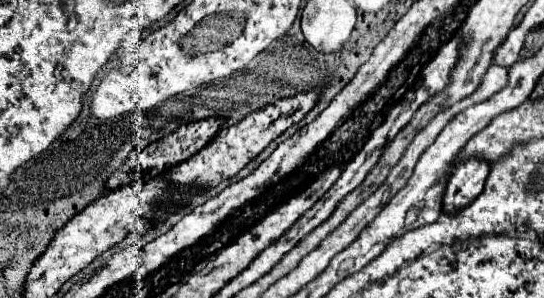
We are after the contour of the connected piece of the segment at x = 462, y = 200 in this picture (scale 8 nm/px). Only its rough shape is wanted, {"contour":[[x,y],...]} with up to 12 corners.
{"contour":[[461,162],[447,180],[443,212],[455,214],[481,194],[487,162]]}

